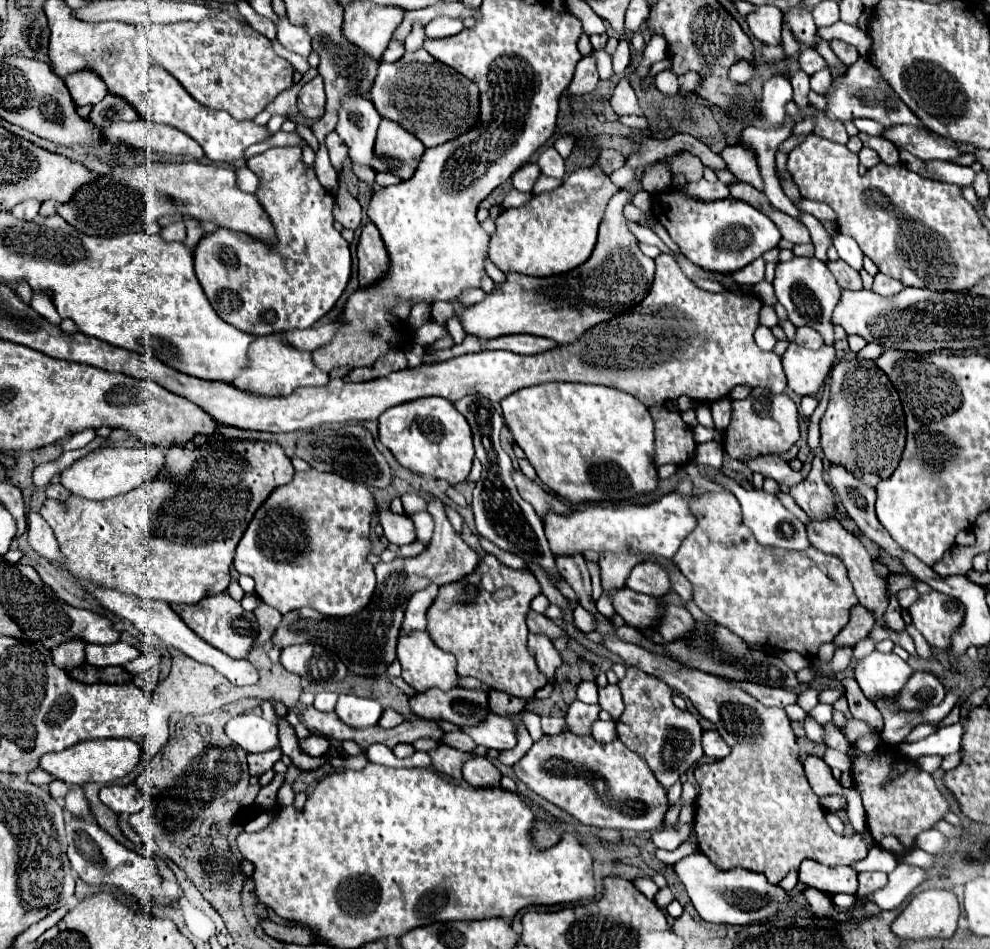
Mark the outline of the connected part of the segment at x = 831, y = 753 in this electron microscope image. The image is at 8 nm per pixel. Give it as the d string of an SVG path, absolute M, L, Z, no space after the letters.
M827 748L825 754L823 754L823 760L825 760L825 764L827 764L829 768L839 768L841 772L849 770L849 758L845 758L845 754L839 752L839 750Z

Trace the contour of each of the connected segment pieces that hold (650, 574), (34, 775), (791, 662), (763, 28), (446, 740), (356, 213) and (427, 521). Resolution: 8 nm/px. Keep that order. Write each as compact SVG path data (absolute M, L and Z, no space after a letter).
M641 562L631 570L625 586L635 592L661 598L671 588L671 582L669 582L669 574L659 564Z
M37 768L35 772L29 772L27 780L29 780L29 782L35 782L37 786L47 786L49 782L53 782L53 776L51 776L49 772L45 772L45 770Z
M785 652L781 660L783 660L793 672L797 672L797 670L801 670L801 668L807 666L807 658L801 656L801 654L797 654L797 652Z
M759 6L755 12L745 16L751 34L763 44L779 44L781 42L781 26L783 14L775 6Z
M449 732L443 736L443 744L453 746L463 752L473 752L477 748L477 744L473 742L473 738L467 732Z
M339 188L337 192L337 204L335 204L333 214L335 214L335 220L339 220L345 228L351 228L351 230L357 230L357 226L363 220L359 202L345 188Z
M425 510L425 512L415 512L409 516L415 524L415 532L417 532L417 540L421 544L425 544L425 548L429 548L431 538L433 538L433 516Z

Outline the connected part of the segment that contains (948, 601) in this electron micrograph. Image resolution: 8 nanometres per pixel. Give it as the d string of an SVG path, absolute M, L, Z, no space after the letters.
M929 592L911 604L909 614L913 626L923 634L923 638L939 650L947 650L953 630L961 624L965 606L957 598L949 598L941 592Z

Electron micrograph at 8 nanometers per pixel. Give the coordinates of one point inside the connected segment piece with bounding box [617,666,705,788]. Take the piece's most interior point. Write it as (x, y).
(670, 739)

